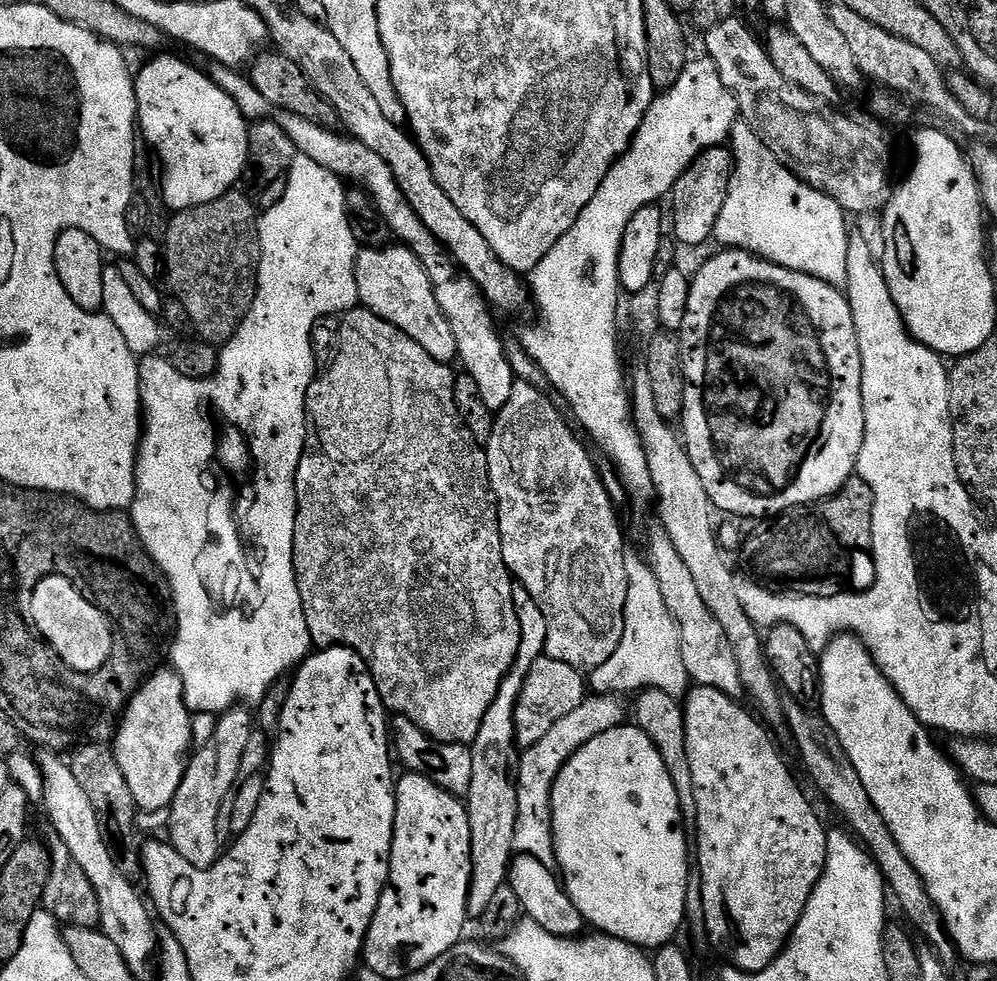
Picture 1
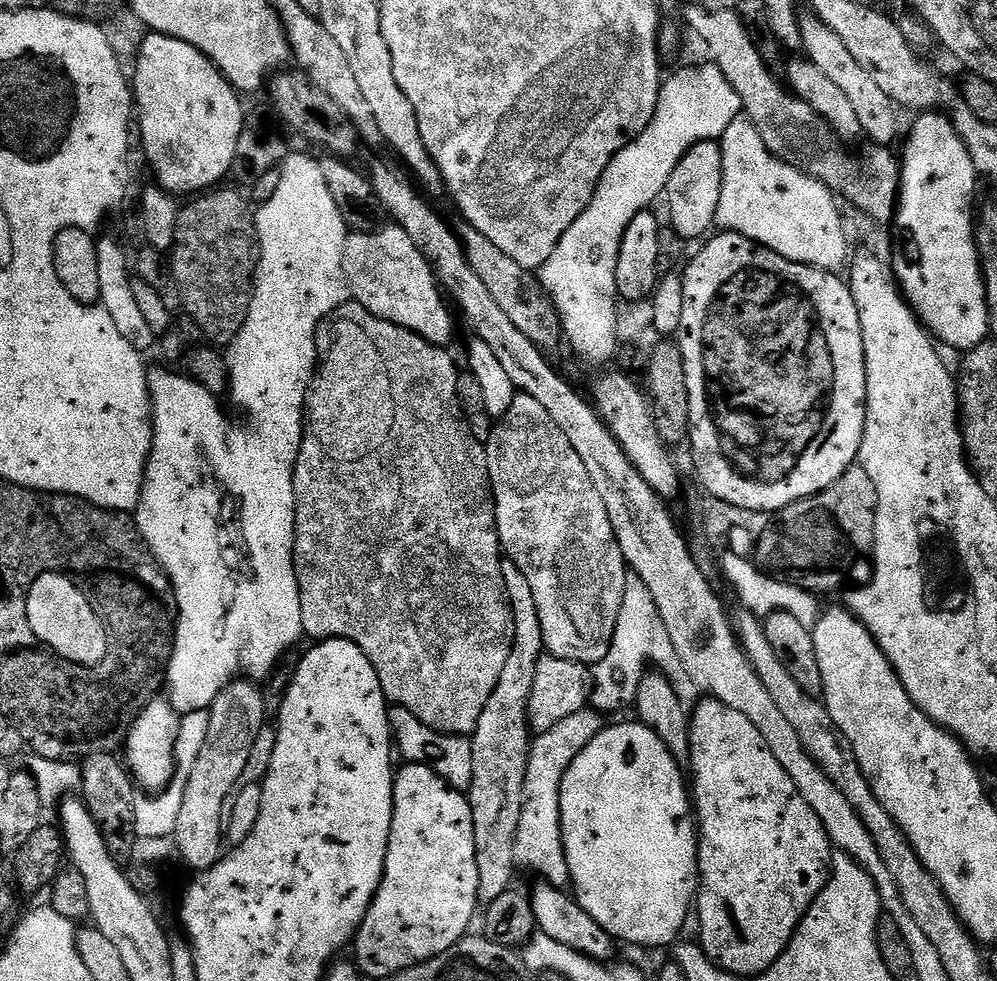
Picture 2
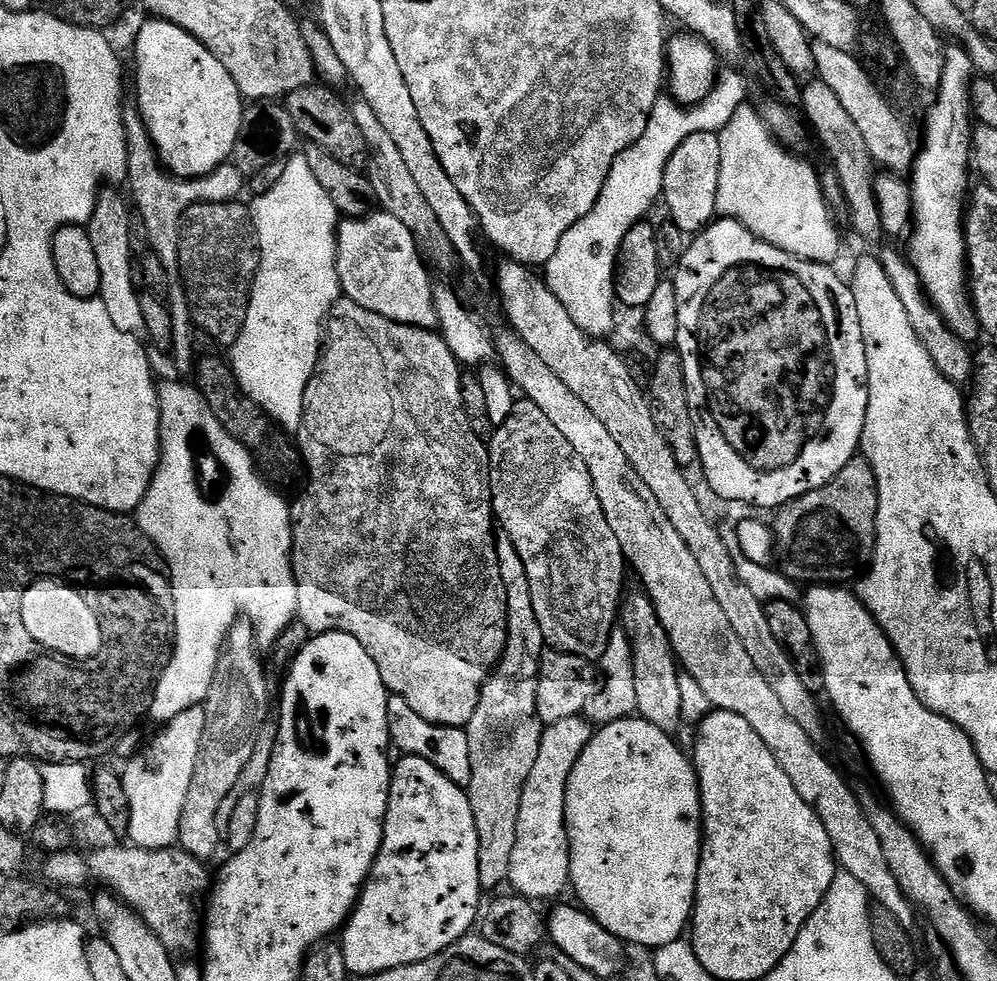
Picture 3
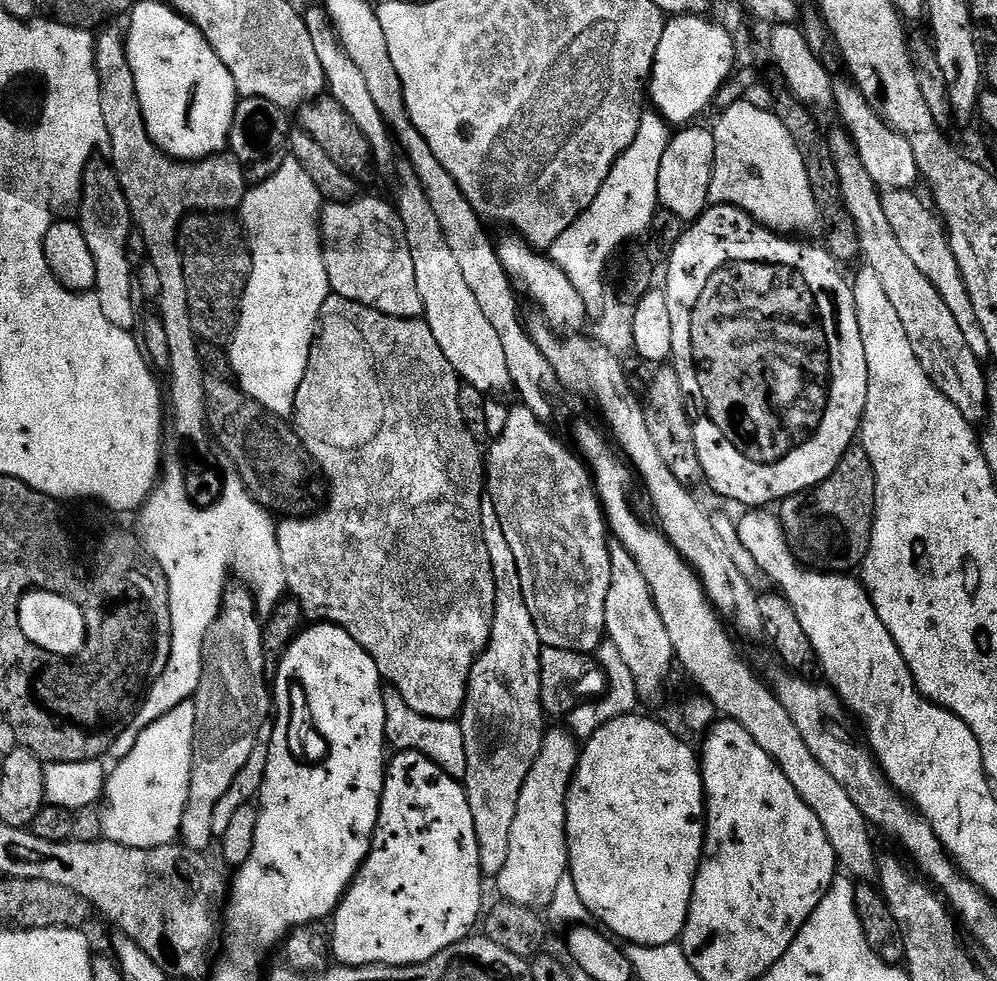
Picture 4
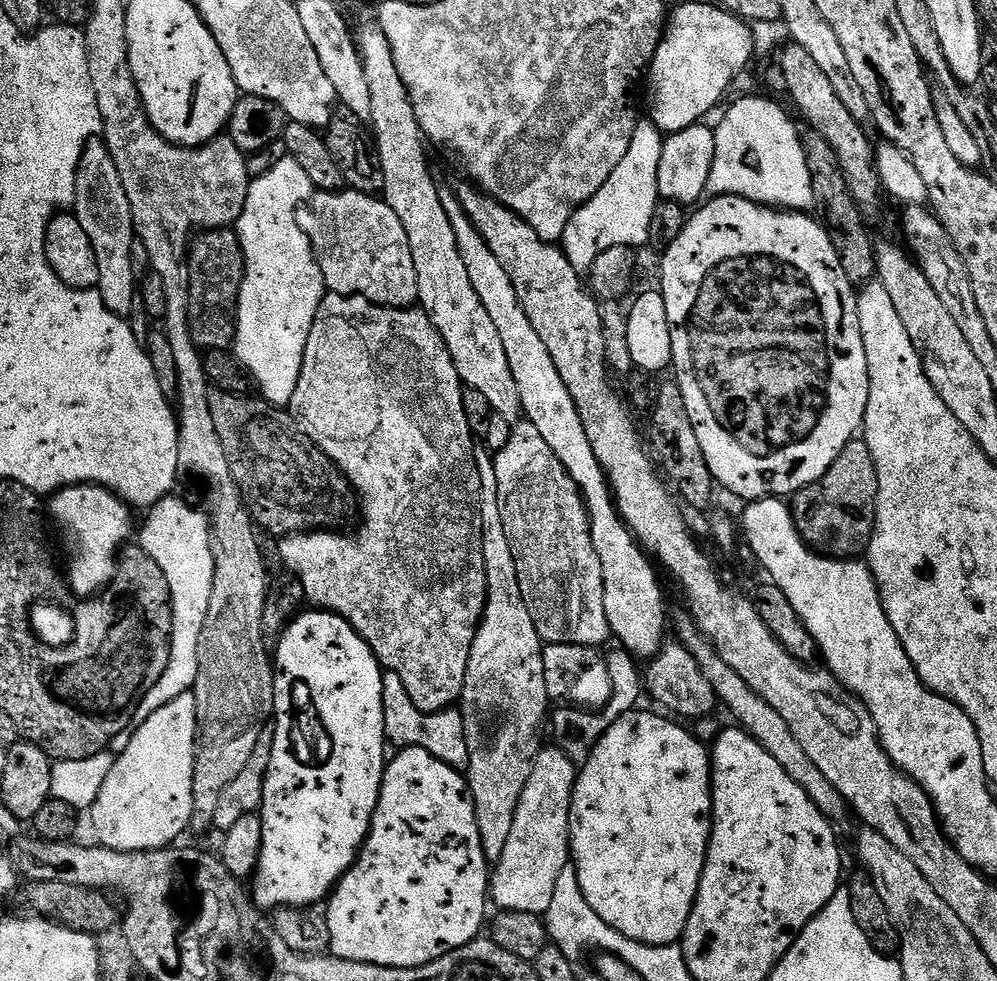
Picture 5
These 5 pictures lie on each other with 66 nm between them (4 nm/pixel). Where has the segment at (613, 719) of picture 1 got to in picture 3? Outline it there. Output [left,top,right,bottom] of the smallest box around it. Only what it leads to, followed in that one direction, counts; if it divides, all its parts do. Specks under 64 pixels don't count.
[507,715,593,902]

